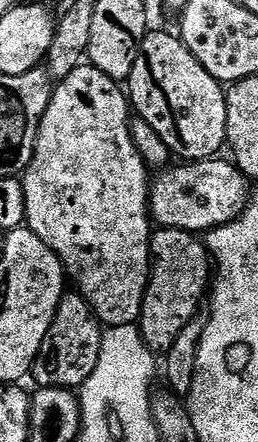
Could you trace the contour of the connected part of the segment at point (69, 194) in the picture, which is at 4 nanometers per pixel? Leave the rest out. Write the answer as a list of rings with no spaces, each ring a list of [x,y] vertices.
[[[84,65],[73,69],[69,77],[58,80],[57,86],[52,90],[51,100],[43,114],[43,120],[37,133],[35,142],[35,152],[33,161],[27,166],[21,178],[23,188],[25,189],[25,209],[27,210],[26,226],[31,228],[49,249],[55,251],[55,255],[63,263],[66,274],[75,278],[78,294],[83,296],[92,311],[99,318],[100,324],[107,327],[116,327],[117,325],[138,324],[139,314],[143,308],[143,298],[147,288],[147,276],[151,274],[151,236],[153,234],[153,220],[151,217],[151,183],[149,182],[149,168],[143,162],[141,153],[137,153],[137,145],[131,136],[131,120],[133,118],[133,108],[129,102],[129,96],[122,86],[116,80],[101,73],[101,69],[90,65]]]

